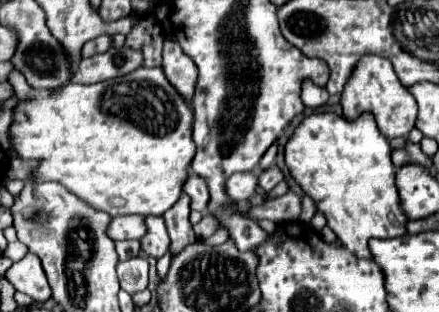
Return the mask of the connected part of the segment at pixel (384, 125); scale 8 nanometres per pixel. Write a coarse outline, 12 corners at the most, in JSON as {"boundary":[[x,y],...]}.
{"boundary":[[366,56],[342,92],[348,122],[370,112],[406,138],[418,104],[390,60]]}

